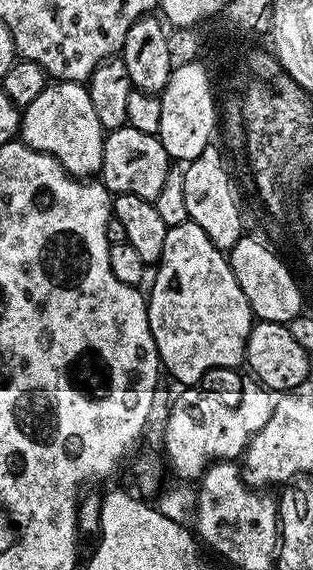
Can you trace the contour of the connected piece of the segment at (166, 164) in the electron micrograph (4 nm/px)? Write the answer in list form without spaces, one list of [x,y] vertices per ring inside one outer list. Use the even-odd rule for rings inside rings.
[[[129,124],[106,134],[100,181],[110,191],[111,195],[131,194],[153,202],[156,196],[160,196],[160,188],[164,188],[164,180],[168,180],[170,169],[172,169],[172,160],[164,148],[164,144],[158,139],[157,134],[140,132],[140,128],[132,128]]]

